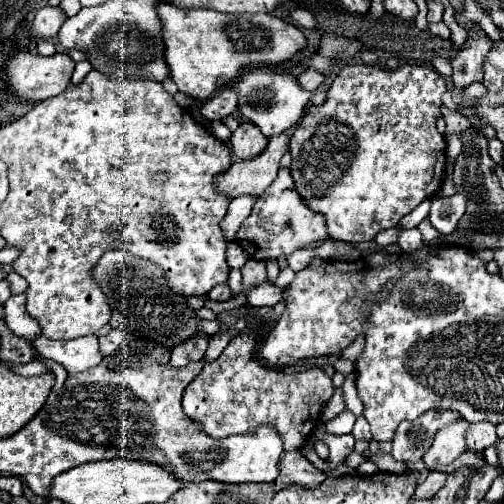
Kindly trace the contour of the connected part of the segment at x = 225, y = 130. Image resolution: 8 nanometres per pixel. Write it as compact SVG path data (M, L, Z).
M209 121L209 131L221 141L229 141L229 137L231 137L231 131L223 121Z

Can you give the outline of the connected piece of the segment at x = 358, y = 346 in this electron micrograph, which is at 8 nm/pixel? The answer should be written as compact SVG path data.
M361 333L347 349L343 349L341 351L341 357L343 359L351 359L351 361L357 361L359 359L359 355L361 355L361 351L363 351L363 347L365 347L365 335Z

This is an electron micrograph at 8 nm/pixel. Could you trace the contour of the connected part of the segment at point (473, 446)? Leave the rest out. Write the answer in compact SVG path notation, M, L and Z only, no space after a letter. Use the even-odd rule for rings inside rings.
M473 423L467 431L467 445L471 451L485 451L497 441L495 425L491 423Z

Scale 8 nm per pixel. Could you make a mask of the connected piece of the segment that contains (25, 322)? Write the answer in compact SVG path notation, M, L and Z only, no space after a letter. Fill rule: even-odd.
M11 295L7 299L5 307L5 323L9 325L11 331L15 331L15 335L25 337L27 341L33 341L41 331L39 325L35 323L35 319L31 319L25 311L25 295Z

